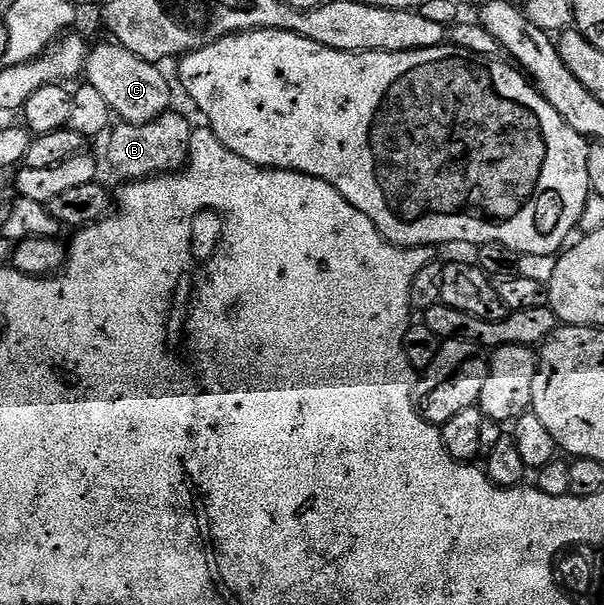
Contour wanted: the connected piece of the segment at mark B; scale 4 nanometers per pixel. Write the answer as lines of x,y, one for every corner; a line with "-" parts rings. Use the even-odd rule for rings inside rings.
168,110
145,125
121,122
108,133
109,164
122,176
122,181
148,180
151,176
180,172
188,165
195,128
194,125
189,125
187,117
180,116
175,111

